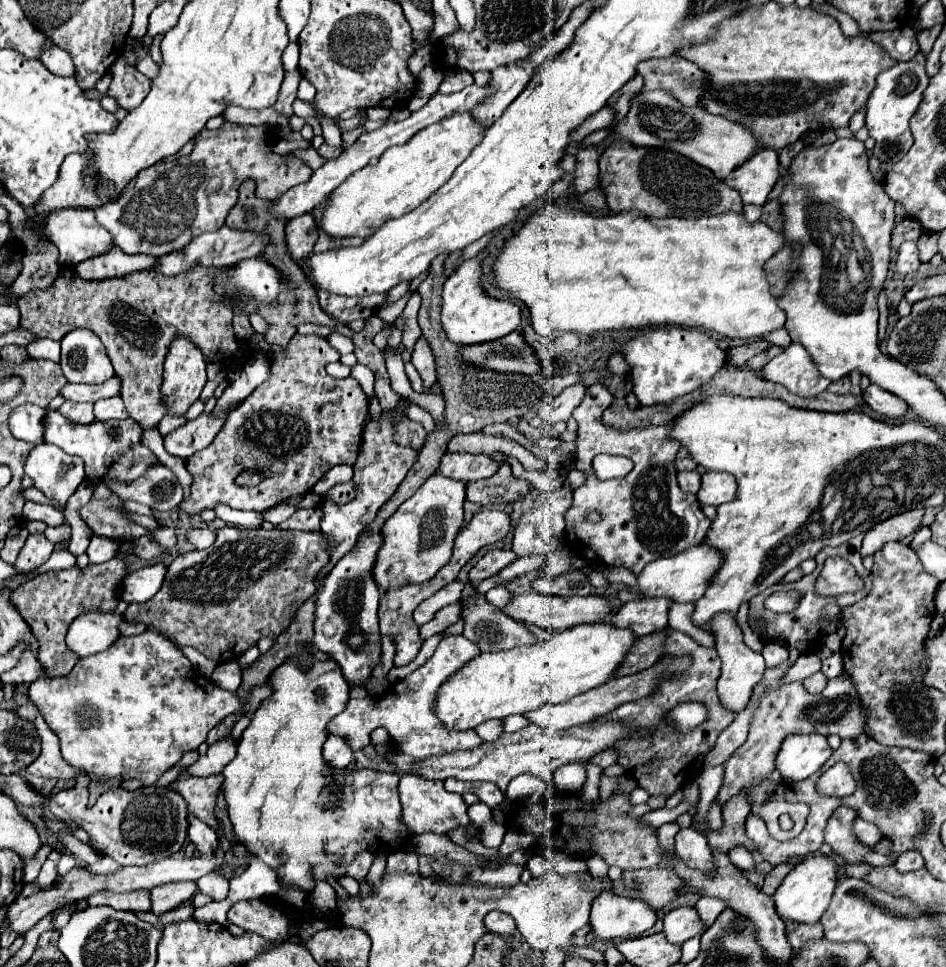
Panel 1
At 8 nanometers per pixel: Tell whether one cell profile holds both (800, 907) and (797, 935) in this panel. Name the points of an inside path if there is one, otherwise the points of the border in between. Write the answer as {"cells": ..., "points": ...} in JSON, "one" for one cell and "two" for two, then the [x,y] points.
{"cells":"two","points":[[784,920],[790,920],[794,923],[809,924],[814,924],[815,922],[820,921]]}

